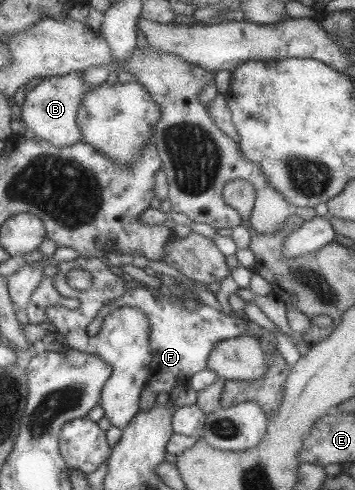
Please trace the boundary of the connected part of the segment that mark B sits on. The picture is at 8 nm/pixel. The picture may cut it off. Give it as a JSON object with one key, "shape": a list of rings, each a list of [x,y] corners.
{"shape":[[[82,71],[44,78],[25,93],[22,104],[16,109],[16,116],[26,124],[26,128],[31,130],[34,136],[50,142],[56,148],[81,141],[82,133],[76,125],[76,112],[82,96],[92,88],[88,83],[85,84],[83,78]]]}

